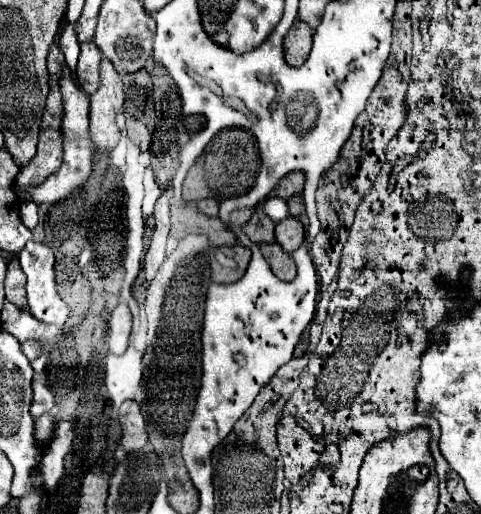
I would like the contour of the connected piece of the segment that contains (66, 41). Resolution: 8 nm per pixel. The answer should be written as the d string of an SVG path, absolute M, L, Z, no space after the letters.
M66 25L64 27L62 37L60 37L60 47L62 47L62 53L66 57L66 65L74 73L74 79L78 79L78 75L76 75L76 61L78 61L78 53L80 53L80 43L76 39L74 25Z

